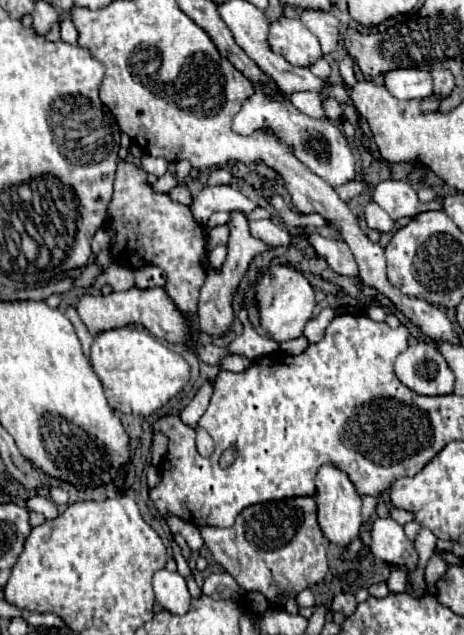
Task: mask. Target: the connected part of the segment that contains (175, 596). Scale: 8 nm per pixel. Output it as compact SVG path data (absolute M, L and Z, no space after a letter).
M159 569L153 575L153 589L155 589L155 601L161 603L167 611L177 615L187 613L191 595L187 591L185 579L177 571Z

